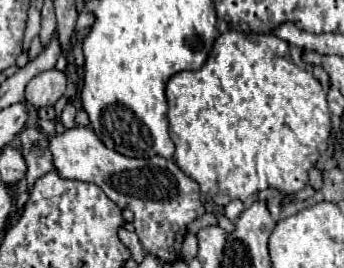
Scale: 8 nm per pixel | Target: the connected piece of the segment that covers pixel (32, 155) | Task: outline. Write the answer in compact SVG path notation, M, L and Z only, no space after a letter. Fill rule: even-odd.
M24 128L20 132L20 152L26 160L28 172L26 172L26 186L22 188L22 192L18 194L18 206L24 206L30 198L30 190L34 186L34 182L48 174L54 164L52 164L52 154L48 150L48 138L40 128Z

